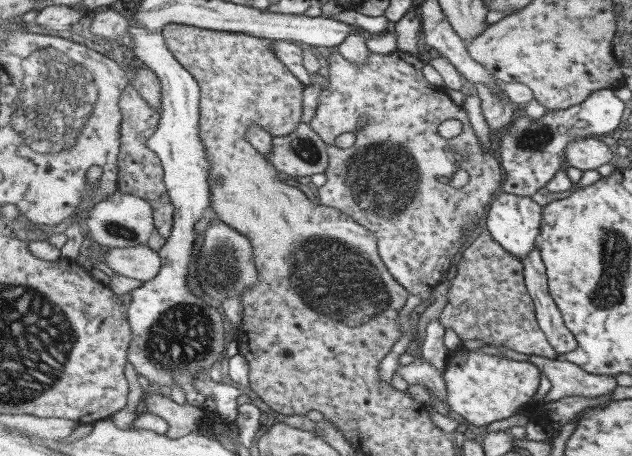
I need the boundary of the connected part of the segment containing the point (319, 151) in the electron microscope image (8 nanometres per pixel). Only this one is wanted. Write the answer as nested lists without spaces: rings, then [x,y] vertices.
[[[306,123],[294,134],[275,137],[273,153],[265,156],[278,171],[294,177],[325,174],[329,168],[329,145]]]

